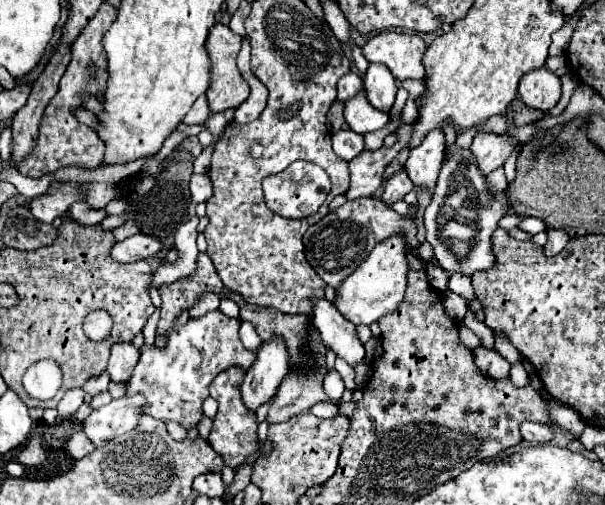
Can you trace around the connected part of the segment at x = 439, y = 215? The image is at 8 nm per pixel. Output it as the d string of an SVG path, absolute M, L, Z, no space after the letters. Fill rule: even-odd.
M453 144L451 148L447 148L447 156L449 158L445 158L441 164L433 200L425 208L427 242L433 246L435 260L447 274L461 272L465 276L471 276L475 272L489 270L489 266L493 266L495 258L493 258L493 248L491 248L491 236L499 228L499 220L507 214L513 214L513 208L511 208L511 202L505 192L491 192L491 188L487 184L487 176L481 174L481 170L477 170L477 162L473 162L471 148L459 148L457 144ZM433 206L437 206L437 208L433 208ZM449 214L455 214L455 220L461 224L477 226L477 234L471 242L471 252L463 260L457 260L455 254L451 252L449 244L441 238L441 228L449 222Z

